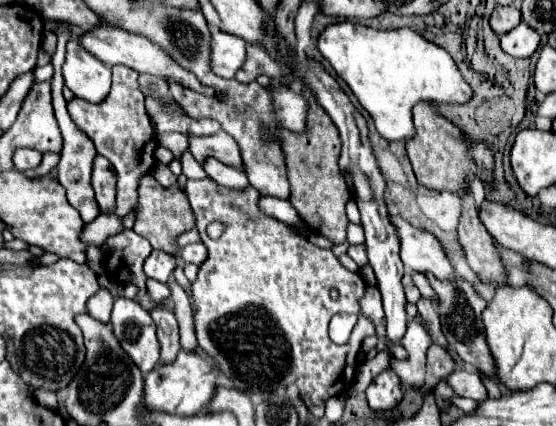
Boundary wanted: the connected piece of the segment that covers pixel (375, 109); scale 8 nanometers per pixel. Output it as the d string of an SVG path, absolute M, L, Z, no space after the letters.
M339 22L321 32L317 46L371 114L377 132L385 140L411 140L415 136L411 110L421 100L431 104L467 104L473 98L473 88L463 80L451 54L409 26L375 30L371 26Z

